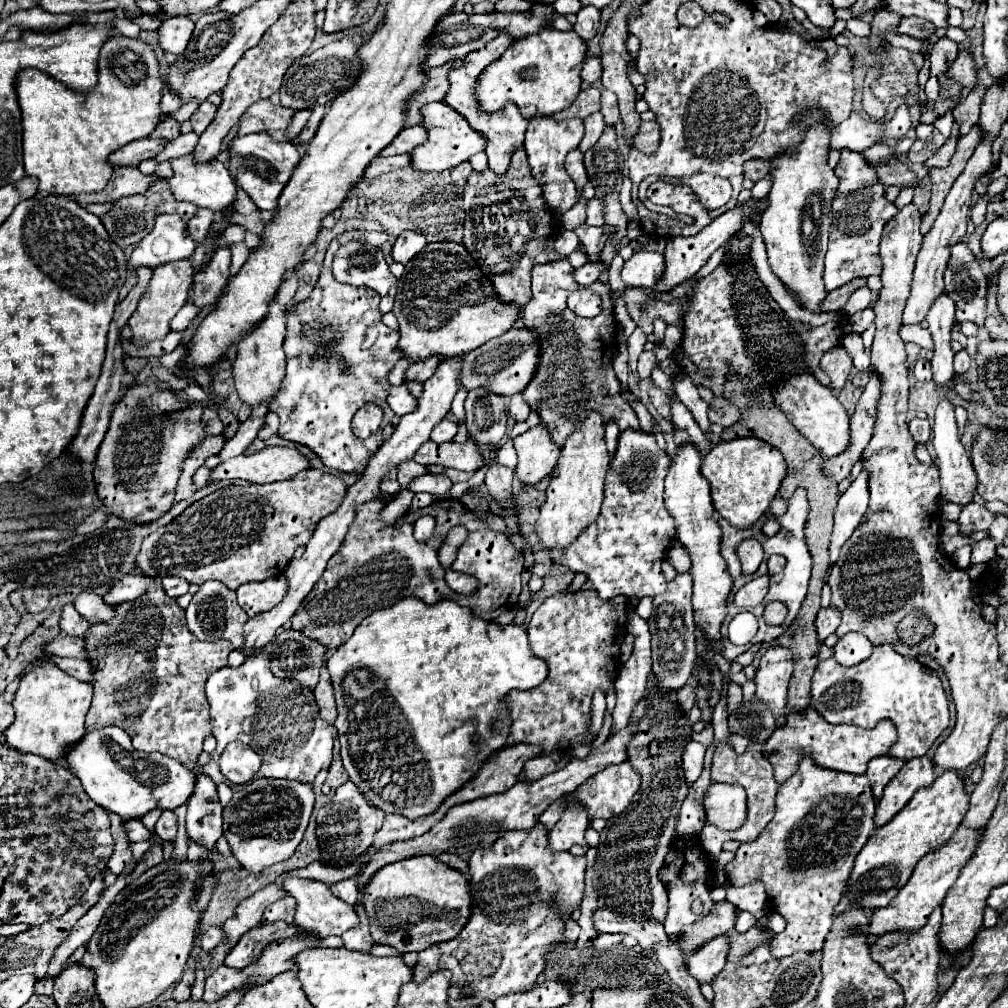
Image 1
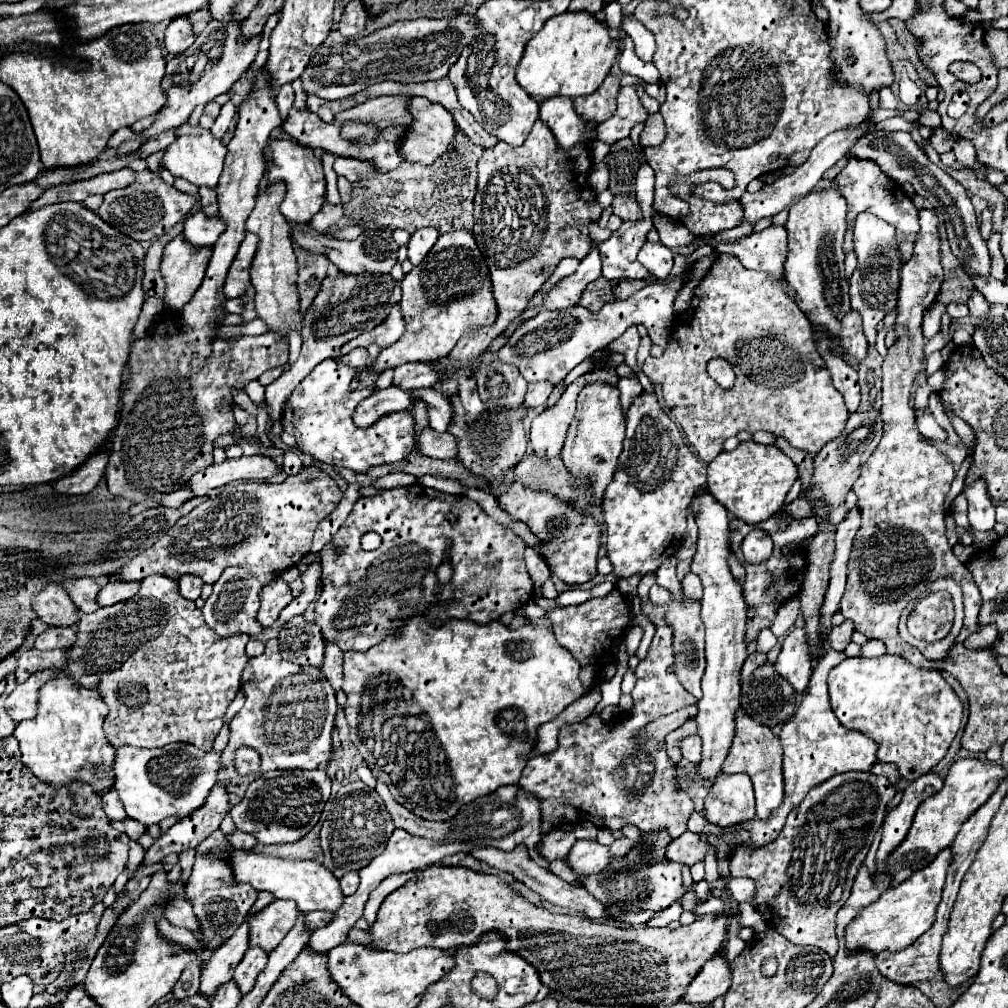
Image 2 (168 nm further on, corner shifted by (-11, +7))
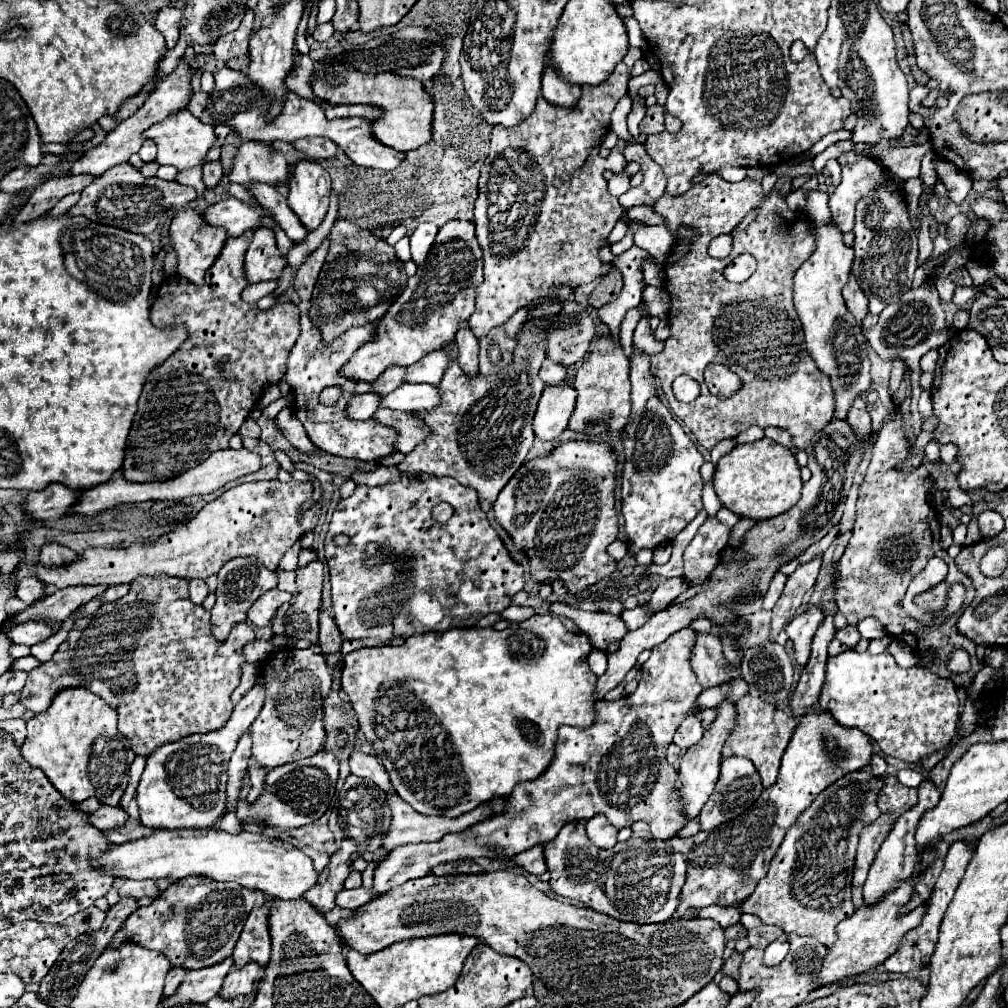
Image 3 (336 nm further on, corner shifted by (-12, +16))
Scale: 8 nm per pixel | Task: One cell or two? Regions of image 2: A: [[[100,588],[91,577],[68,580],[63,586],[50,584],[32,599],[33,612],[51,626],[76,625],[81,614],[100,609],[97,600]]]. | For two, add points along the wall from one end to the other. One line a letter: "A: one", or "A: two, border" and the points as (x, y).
A: two, border (63, 585), (63, 588), (81, 613)

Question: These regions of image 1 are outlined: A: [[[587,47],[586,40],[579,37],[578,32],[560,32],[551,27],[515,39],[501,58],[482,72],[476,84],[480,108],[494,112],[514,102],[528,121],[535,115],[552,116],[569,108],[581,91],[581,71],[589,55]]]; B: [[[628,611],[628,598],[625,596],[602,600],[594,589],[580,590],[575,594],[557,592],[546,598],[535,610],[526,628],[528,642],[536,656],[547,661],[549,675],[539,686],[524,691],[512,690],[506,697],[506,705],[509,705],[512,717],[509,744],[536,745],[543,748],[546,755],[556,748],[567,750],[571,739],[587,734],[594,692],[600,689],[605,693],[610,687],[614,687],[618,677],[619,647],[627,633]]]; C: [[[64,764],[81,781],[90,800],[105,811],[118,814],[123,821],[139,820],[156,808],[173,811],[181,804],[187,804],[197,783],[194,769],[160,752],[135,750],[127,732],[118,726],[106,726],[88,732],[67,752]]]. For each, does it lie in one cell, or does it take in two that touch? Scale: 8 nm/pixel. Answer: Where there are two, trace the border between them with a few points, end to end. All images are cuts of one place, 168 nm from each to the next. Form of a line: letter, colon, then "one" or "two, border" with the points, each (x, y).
A: one
B: one
C: one

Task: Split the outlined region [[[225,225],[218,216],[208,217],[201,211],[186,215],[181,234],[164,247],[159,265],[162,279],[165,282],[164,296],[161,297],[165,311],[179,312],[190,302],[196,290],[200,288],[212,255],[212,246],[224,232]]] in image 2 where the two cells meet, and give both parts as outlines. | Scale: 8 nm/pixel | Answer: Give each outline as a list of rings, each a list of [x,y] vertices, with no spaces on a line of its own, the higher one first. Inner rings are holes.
[[[201,210],[185,216],[181,235],[189,245],[212,248],[224,229],[218,216],[210,218]]]
[[[181,234],[167,243],[163,249],[159,265],[161,277],[165,282],[164,296],[161,297],[165,311],[179,312],[186,303],[190,302],[196,290],[200,288],[202,280],[204,280],[211,255],[211,247],[189,245]]]

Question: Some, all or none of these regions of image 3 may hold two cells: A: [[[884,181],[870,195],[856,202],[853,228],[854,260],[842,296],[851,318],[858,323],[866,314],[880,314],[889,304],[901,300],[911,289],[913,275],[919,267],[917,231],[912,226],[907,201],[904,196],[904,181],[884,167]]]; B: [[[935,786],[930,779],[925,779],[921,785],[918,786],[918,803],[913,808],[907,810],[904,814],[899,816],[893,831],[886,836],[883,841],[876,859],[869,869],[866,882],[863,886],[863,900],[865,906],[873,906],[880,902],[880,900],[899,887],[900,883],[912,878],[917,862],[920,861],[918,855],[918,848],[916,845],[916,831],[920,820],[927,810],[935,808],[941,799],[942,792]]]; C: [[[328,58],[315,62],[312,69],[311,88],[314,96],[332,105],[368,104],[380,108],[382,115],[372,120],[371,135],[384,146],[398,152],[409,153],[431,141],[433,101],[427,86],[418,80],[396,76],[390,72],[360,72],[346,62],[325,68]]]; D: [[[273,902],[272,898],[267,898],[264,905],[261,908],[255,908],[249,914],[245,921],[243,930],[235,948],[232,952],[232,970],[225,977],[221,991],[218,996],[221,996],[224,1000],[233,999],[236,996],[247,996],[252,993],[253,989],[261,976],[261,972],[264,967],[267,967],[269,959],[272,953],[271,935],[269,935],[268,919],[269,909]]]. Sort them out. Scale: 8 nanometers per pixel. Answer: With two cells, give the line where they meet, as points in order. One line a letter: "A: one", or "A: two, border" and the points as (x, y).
A: two, border (852, 273), (867, 298), (869, 312)
B: one
C: one
D: two, border (232, 967), (240, 968), (249, 962), (254, 962), (261, 970)

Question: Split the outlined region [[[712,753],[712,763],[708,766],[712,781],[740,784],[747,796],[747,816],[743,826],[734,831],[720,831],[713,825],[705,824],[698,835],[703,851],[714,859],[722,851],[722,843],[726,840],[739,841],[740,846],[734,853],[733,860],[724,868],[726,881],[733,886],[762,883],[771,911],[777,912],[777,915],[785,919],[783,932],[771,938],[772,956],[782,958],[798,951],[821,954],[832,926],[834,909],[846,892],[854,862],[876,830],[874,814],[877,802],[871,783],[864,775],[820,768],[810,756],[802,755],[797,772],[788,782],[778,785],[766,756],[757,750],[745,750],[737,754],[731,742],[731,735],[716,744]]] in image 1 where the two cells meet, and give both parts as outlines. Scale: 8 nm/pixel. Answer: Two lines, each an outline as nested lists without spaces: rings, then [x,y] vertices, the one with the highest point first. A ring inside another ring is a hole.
[[[728,735],[724,741],[716,744],[712,753],[712,763],[708,766],[712,781],[740,784],[747,796],[747,816],[741,828],[734,831],[720,831],[713,825],[705,824],[701,832],[699,832],[698,841],[700,841],[703,851],[711,859],[714,859],[722,851],[722,843],[726,840],[738,840],[739,844],[752,842],[757,840],[761,832],[765,831],[765,827],[768,827],[774,818],[778,782],[775,780],[774,770],[766,756],[761,752],[757,752],[757,750],[745,750],[745,752],[737,754],[731,742],[731,735]]]
[[[802,755],[799,768],[793,777],[778,785],[773,820],[757,840],[740,843],[733,860],[724,868],[726,881],[733,886],[762,883],[771,911],[785,919],[783,932],[771,938],[772,956],[782,958],[798,951],[807,954],[822,953],[826,936],[832,926],[834,909],[846,892],[854,862],[876,830],[876,803],[867,776],[820,768],[806,755]]]

